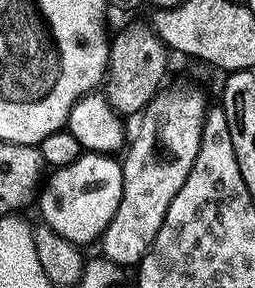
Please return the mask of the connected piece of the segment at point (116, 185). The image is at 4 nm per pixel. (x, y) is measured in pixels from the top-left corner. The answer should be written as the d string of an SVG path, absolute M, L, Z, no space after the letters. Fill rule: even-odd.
M88 151L77 157L73 165L54 168L50 172L51 180L44 182L38 196L42 222L53 228L61 237L69 241L86 245L102 240L113 213L123 192L123 164L111 155L101 155L97 151ZM43 195L43 196L42 196Z

